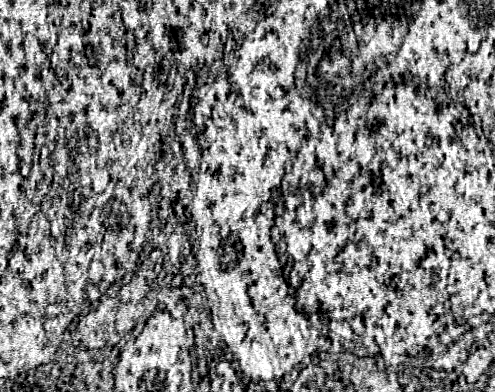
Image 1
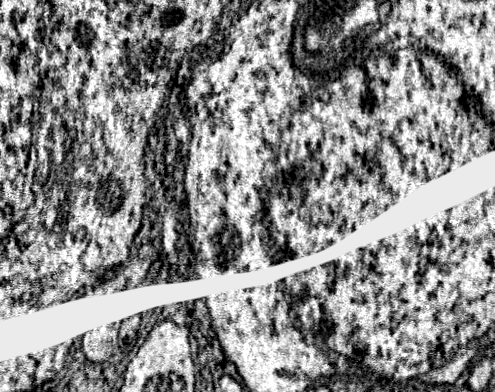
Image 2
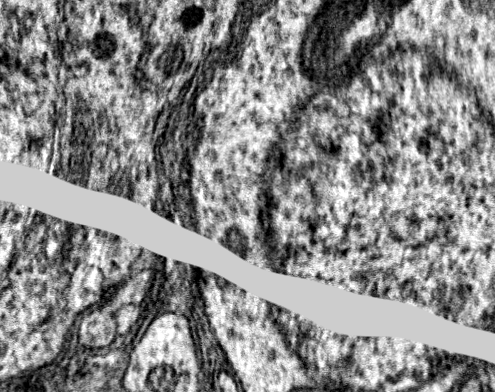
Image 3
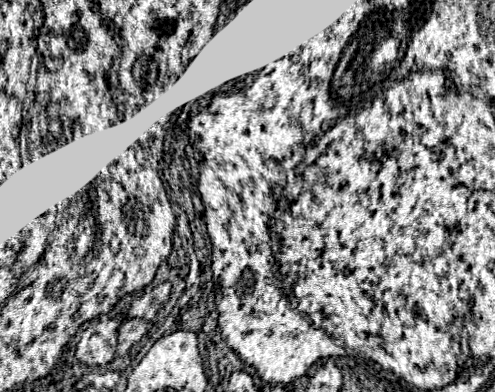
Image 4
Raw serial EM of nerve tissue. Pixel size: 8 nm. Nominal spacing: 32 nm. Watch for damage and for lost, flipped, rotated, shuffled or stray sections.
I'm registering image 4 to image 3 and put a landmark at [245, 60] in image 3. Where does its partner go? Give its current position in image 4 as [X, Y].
[255, 90]

